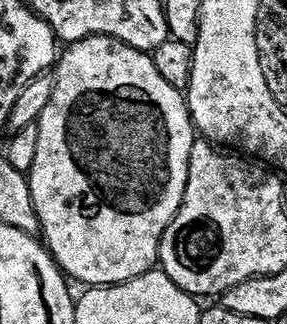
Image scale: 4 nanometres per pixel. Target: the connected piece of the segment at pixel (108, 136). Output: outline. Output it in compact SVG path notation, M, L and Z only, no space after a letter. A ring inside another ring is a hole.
M87 36L81 40L73 40L68 48L59 53L54 65L50 102L42 106L42 114L36 119L38 126L38 154L34 154L34 166L26 173L30 194L34 202L34 210L40 219L40 232L43 243L53 260L60 266L65 277L73 281L81 280L84 286L99 286L102 284L121 284L124 280L142 274L147 268L157 263L160 251L160 235L174 218L178 206L182 202L182 194L186 186L190 146L194 139L192 115L188 112L188 102L185 93L179 88L170 86L158 69L154 66L151 55L139 52L138 49L114 39L112 36Z

